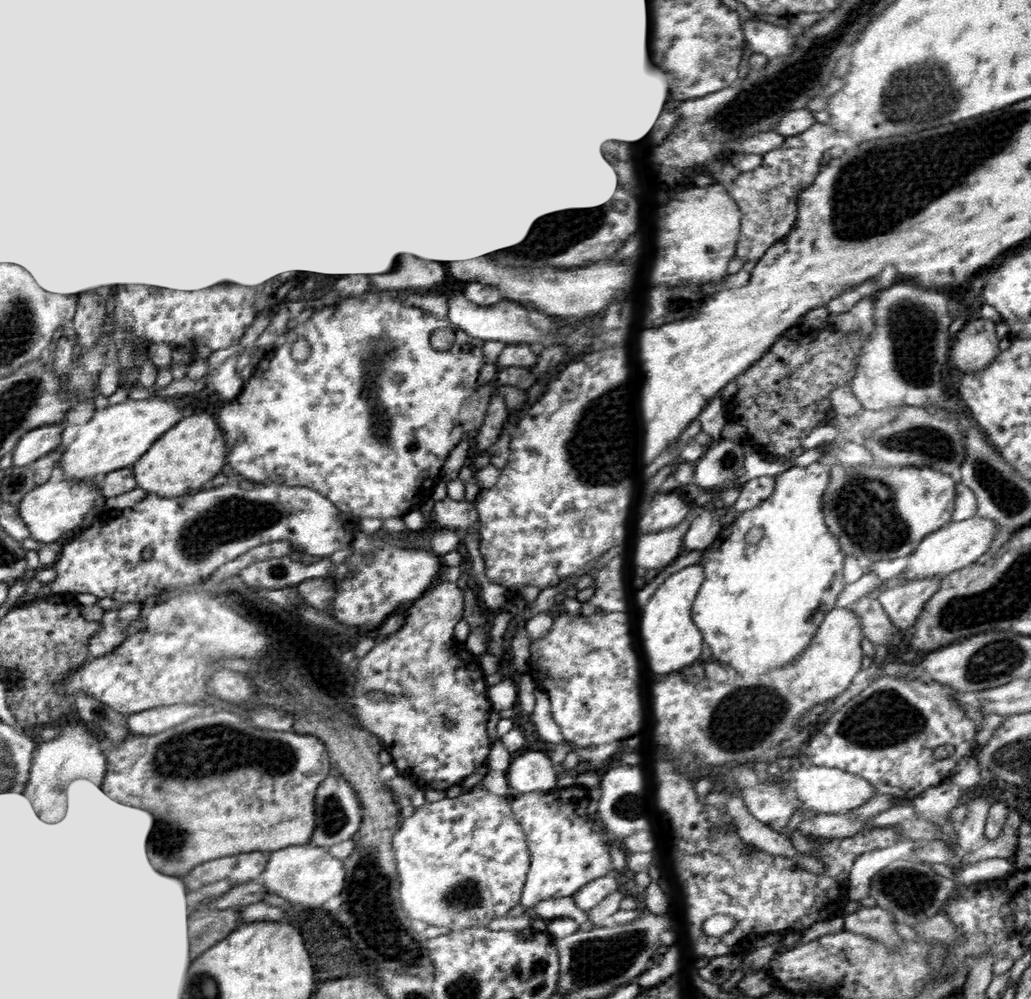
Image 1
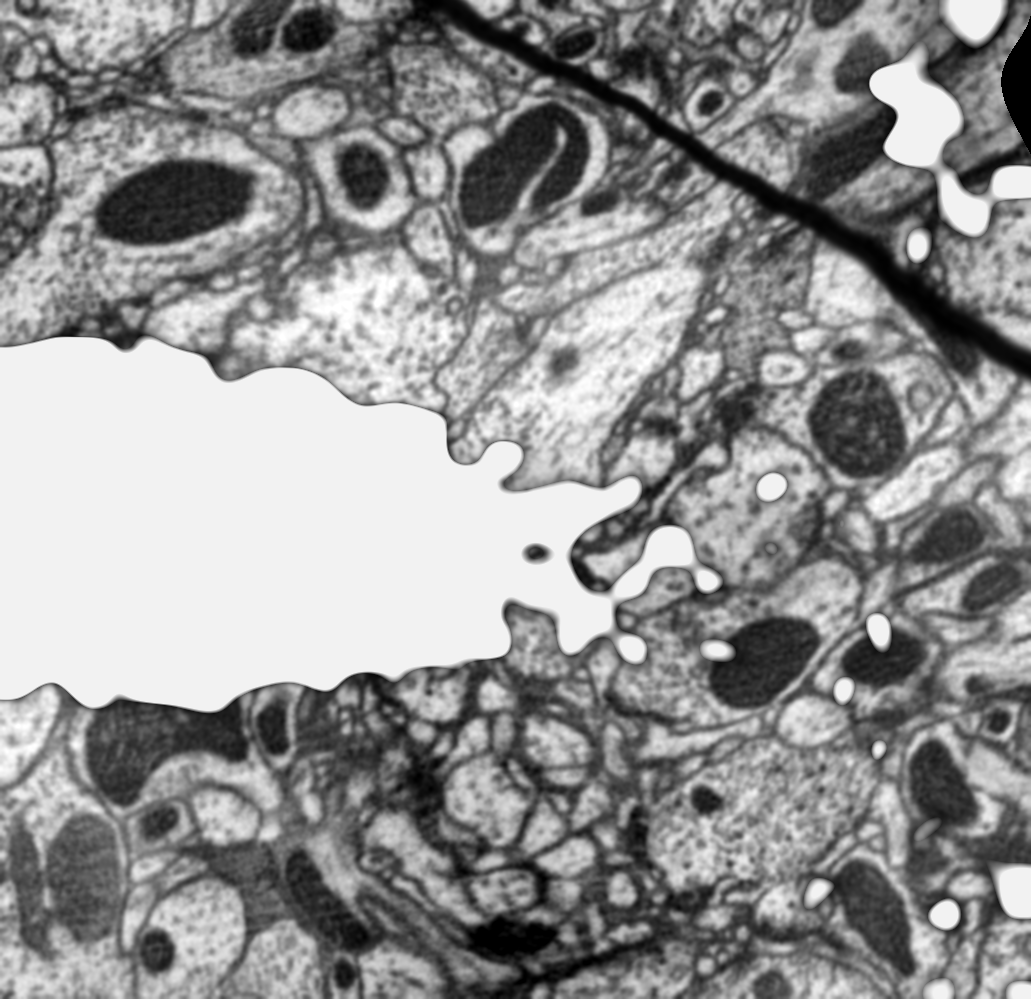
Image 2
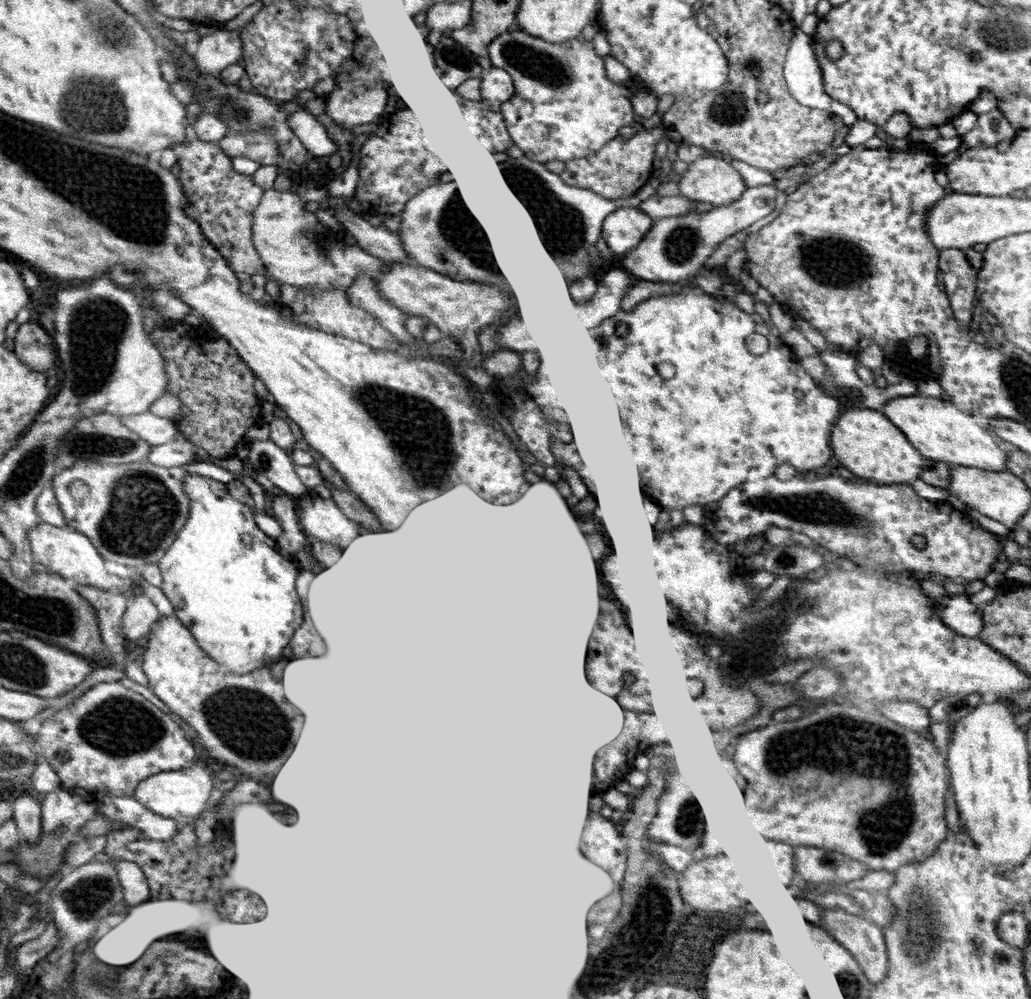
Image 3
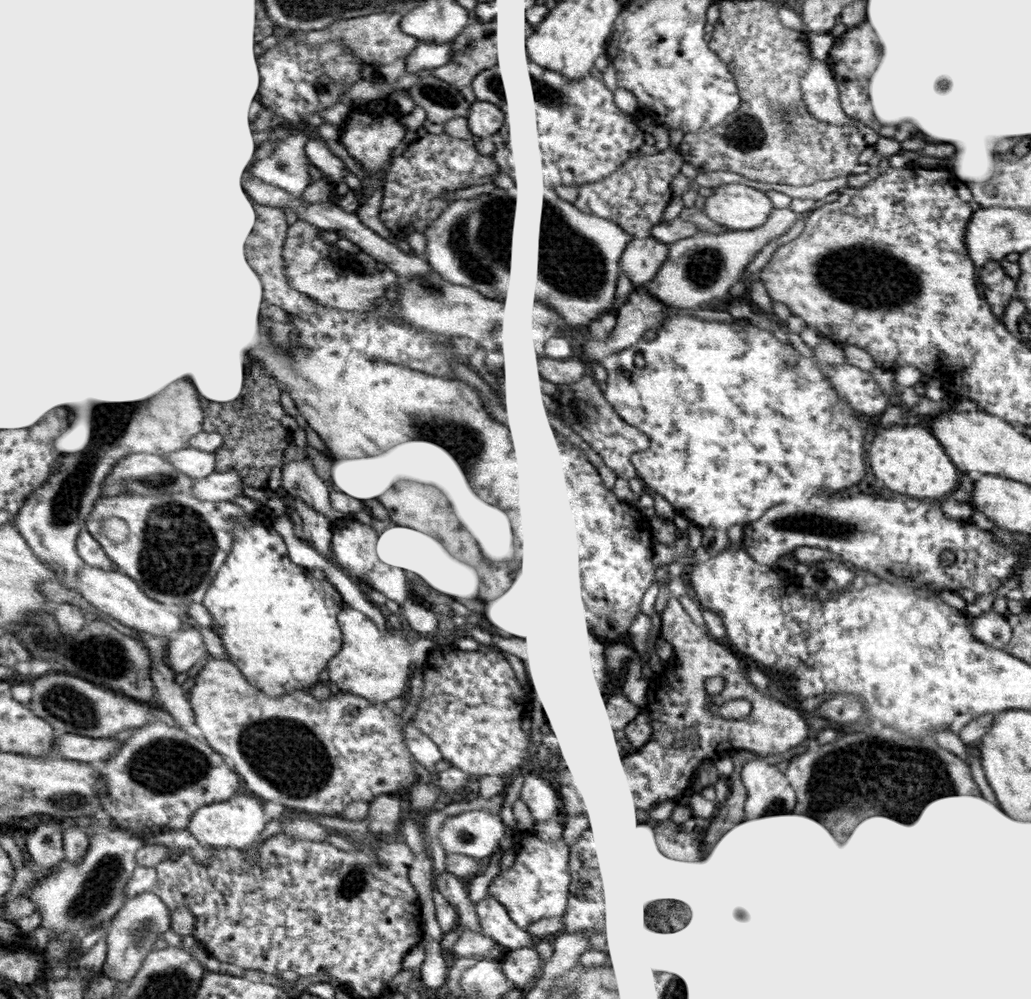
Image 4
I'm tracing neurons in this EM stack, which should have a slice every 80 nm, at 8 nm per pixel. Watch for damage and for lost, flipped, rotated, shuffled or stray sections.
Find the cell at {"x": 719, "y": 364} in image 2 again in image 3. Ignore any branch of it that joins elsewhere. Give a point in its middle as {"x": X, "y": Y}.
{"x": 266, "y": 459}

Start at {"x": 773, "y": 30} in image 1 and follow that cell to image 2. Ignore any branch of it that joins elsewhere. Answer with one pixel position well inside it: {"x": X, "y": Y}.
{"x": 773, "y": 25}

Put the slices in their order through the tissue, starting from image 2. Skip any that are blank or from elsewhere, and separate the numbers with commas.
2, 4, 3, 1

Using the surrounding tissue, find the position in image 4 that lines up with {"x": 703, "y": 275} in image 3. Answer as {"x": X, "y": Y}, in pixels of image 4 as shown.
{"x": 727, "y": 299}

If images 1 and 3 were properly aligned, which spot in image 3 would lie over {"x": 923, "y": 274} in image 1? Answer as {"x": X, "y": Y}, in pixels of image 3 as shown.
{"x": 86, "y": 278}

